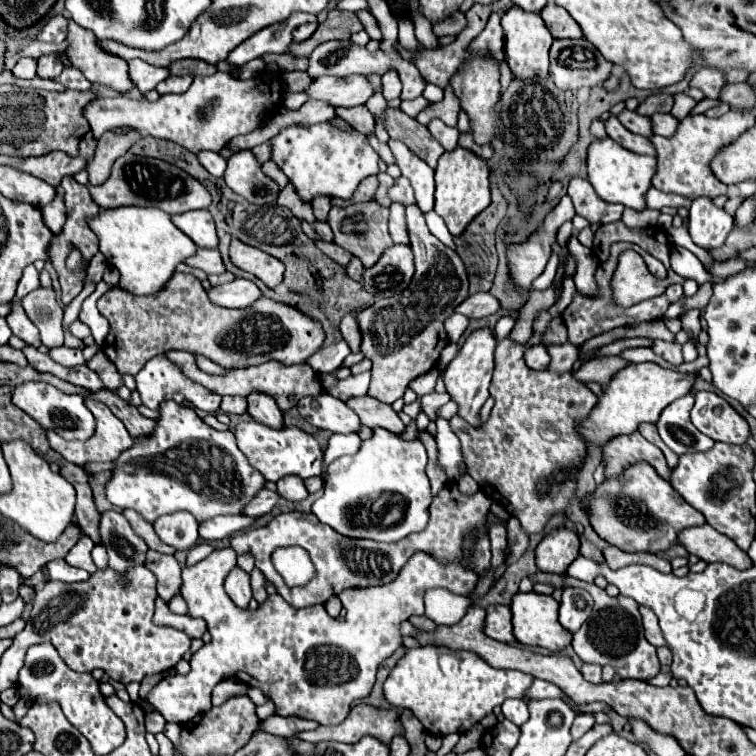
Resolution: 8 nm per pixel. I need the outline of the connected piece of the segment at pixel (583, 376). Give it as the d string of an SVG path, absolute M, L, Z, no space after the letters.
M596 357L596 359L582 363L582 367L574 373L574 377L578 381L596 381L604 385L606 379L614 375L614 371L620 371L620 367L626 367L626 365L628 361L622 357Z

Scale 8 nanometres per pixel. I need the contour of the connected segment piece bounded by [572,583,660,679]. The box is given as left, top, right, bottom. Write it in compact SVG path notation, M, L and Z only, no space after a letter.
M582 583L594 599L594 611L590 619L572 637L572 649L584 663L612 665L622 679L650 679L660 671L656 657L656 647L652 647L644 637L642 619L638 613L638 603L630 597L608 597L604 589L594 583Z

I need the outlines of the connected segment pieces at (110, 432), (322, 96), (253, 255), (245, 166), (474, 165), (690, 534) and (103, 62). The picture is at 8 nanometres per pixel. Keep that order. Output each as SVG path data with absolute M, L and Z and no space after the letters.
M86 399L86 407L90 407L92 415L96 417L96 431L94 431L94 435L88 441L66 441L58 433L54 433L53 429L49 429L46 430L46 437L48 437L50 447L56 453L60 453L66 461L76 463L76 465L84 465L84 463L90 463L90 461L114 461L114 459L118 459L120 453L124 453L126 449L132 447L130 433L126 431L126 427L122 425L122 421L110 411L110 407L106 403Z
M348 75L348 77L318 77L306 89L312 99L328 101L334 107L354 107L364 105L376 89L364 75Z
M232 239L230 243L230 261L238 269L258 277L270 289L282 283L282 275L284 275L282 263L278 263L272 255L266 255L254 247L246 247L244 243L238 243L236 239Z
M240 151L228 159L224 173L226 185L256 205L274 205L278 197L278 185L260 171L260 163L250 151Z
M456 147L454 151L446 151L438 159L436 167L436 205L434 211L444 219L450 233L460 237L472 219L490 205L490 185L488 185L488 167L476 155L462 151Z
M710 525L682 529L678 533L678 543L682 547L686 547L688 553L700 557L706 563L722 561L722 563L734 565L738 569L752 567L750 557L744 551L740 551L740 547L732 539L728 539L722 533L718 533Z
M70 21L68 41L70 45L66 53L70 55L72 65L80 69L90 83L106 85L118 93L128 93L134 89L128 75L128 63L116 55L106 55L106 51L96 47L96 37L92 31L86 31Z

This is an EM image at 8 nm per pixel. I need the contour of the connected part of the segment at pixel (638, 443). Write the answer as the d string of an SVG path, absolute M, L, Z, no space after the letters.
M638 431L634 435L622 435L618 439L612 439L602 449L602 459L608 465L606 477L618 477L624 471L624 467L636 461L648 461L650 465L656 465L656 473L664 479L668 479L672 473L666 465L662 451L656 445L652 445L650 441L642 439Z

